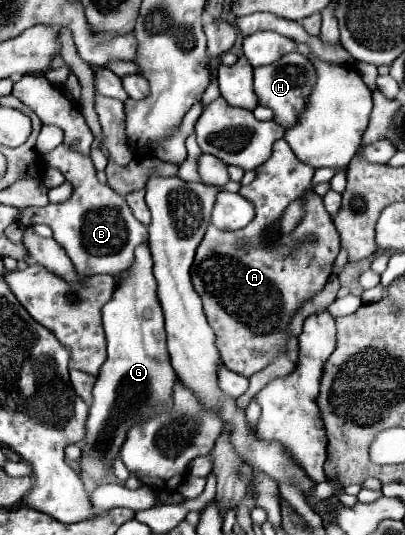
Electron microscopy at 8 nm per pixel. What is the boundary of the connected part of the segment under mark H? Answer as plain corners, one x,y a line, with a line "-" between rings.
290,52
270,66
254,68
254,94
258,98
258,104
272,108
274,122
284,128
292,128
292,124
296,124
298,114
302,112
302,106
304,106
306,96
310,94
310,88
314,86
314,82
316,82
316,72
312,68
310,60
298,52

